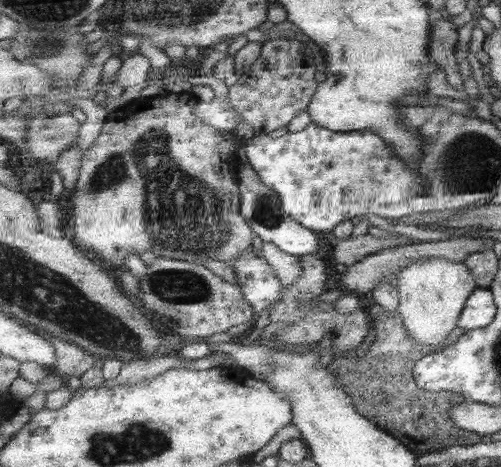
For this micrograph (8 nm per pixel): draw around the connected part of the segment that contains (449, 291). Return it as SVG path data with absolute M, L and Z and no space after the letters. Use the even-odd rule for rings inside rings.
M444 258L410 264L400 274L397 287L402 294L399 312L406 322L407 330L415 339L431 347L445 343L449 333L460 327L459 323L469 300L479 289L474 271L467 263Z

